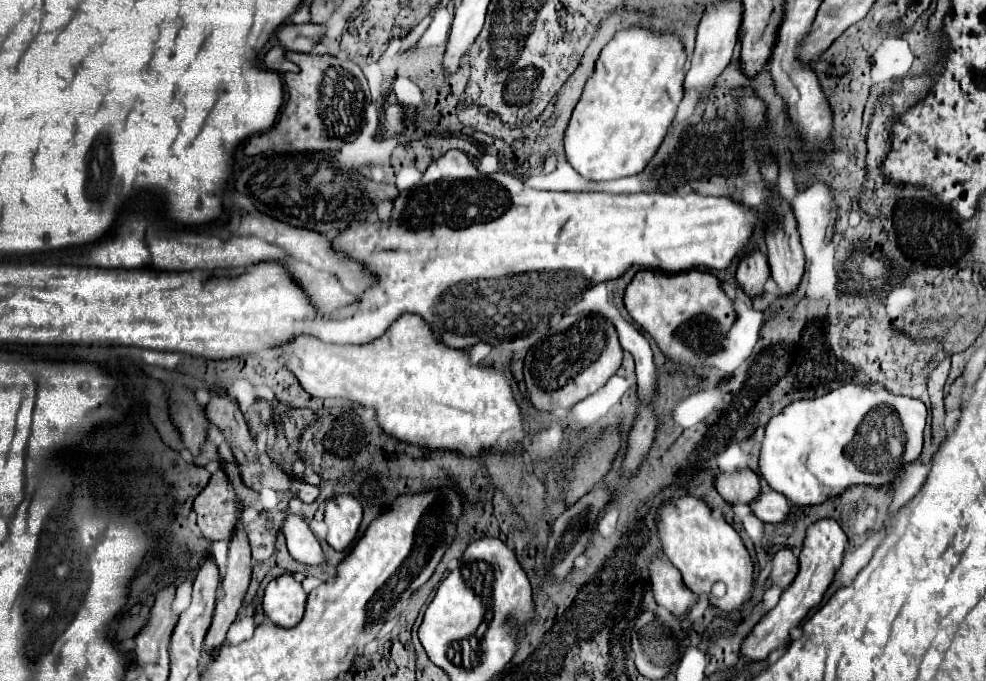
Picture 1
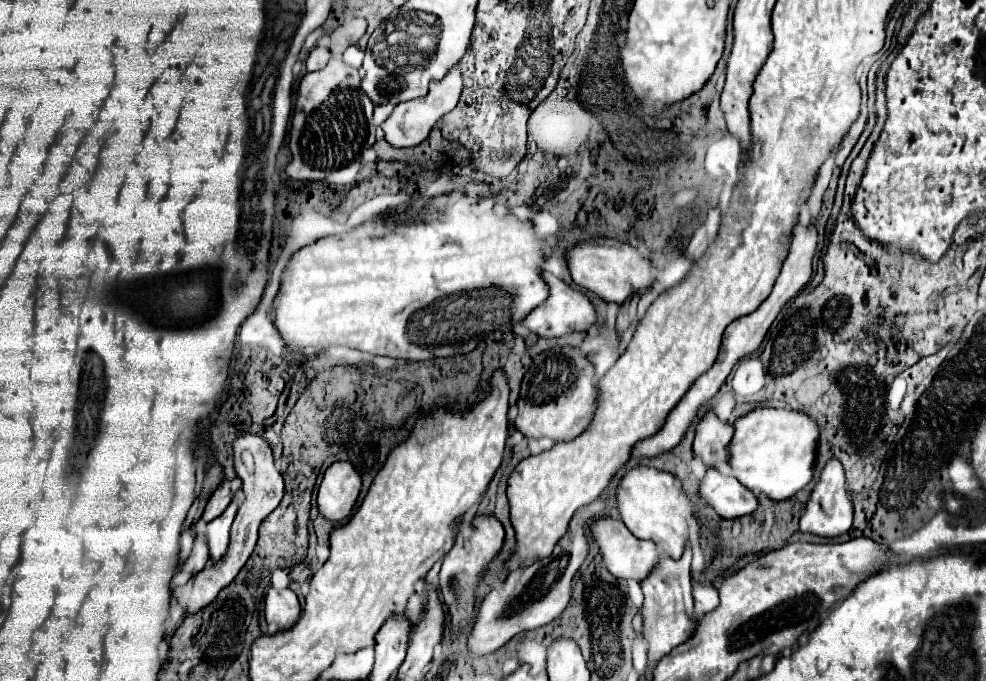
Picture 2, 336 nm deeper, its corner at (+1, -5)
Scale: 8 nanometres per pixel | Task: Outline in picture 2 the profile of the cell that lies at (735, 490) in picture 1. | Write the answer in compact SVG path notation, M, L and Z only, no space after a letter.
M707 410L697 424L693 450L701 456L707 468L715 464L725 464L729 460L727 444L731 442L731 436L733 436L733 426L721 422L715 412Z

